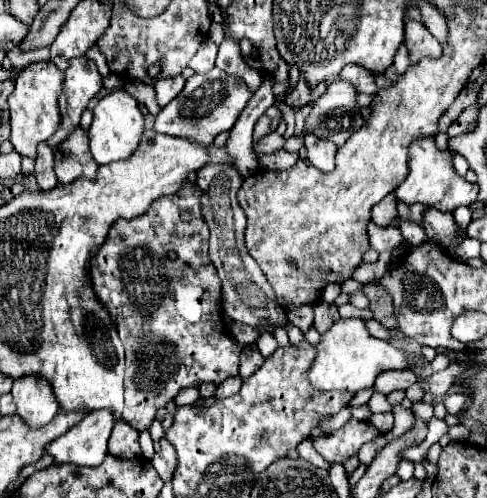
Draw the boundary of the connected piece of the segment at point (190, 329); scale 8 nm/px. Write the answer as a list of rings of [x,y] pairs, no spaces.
[[[186,182],[186,188],[180,188],[176,196],[162,196],[162,200],[154,200],[142,216],[114,222],[104,246],[90,262],[94,294],[110,312],[126,350],[126,394],[122,420],[138,432],[146,430],[154,420],[156,410],[174,400],[182,388],[198,386],[202,382],[220,384],[228,376],[238,374],[238,362],[244,348],[234,342],[222,320],[222,284],[212,260],[208,258],[208,226],[202,218],[198,196],[198,188],[192,182]]]

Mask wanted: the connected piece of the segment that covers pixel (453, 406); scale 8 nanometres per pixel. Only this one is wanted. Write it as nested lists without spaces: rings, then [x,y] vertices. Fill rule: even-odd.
[[[454,393],[447,395],[443,400],[447,414],[454,415],[461,411],[466,399],[467,398],[463,393]]]

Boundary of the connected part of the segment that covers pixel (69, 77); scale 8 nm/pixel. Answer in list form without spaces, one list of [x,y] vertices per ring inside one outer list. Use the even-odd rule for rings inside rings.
[[[76,60],[76,66],[70,66],[66,70],[64,78],[64,90],[58,98],[58,108],[60,108],[60,124],[54,136],[46,142],[50,148],[58,148],[62,140],[80,122],[82,112],[88,108],[88,102],[94,94],[98,94],[102,88],[102,76],[92,60]]]

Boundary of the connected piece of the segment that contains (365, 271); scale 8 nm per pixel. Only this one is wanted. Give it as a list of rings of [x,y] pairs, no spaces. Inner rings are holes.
[[[380,253],[376,263],[362,263],[353,271],[351,277],[362,284],[376,282],[376,280],[379,280],[384,275],[384,272],[388,270],[389,262],[389,256],[381,255]]]

